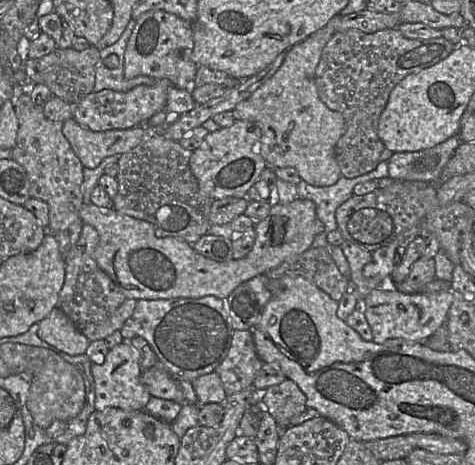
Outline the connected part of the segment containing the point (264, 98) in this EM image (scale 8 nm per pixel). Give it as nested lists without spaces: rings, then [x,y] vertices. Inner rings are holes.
[[[334,16],[323,28],[289,48],[277,72],[232,111],[236,120],[251,121],[261,130],[260,154],[267,164],[293,167],[302,180],[316,187],[332,186],[342,176],[335,146],[347,129],[346,121],[321,101],[315,82],[322,51],[336,33],[341,17]]]

